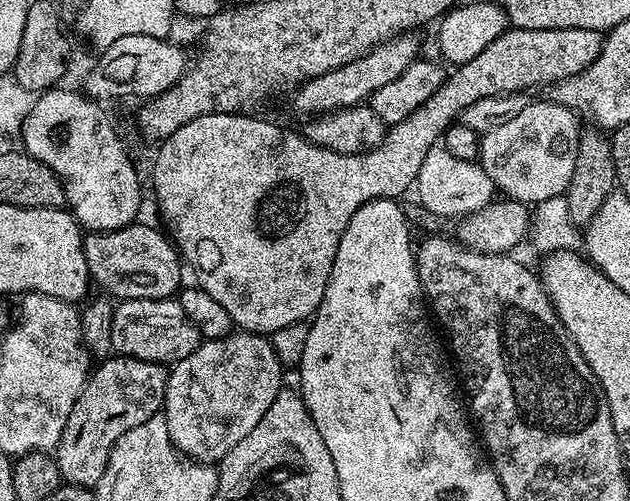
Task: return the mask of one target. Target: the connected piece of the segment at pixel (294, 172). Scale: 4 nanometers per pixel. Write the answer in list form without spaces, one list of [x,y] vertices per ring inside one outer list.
[[[507,27],[498,38],[484,48],[484,51],[480,52],[480,55],[476,55],[474,59],[469,59],[464,64],[457,66],[453,70],[455,73],[451,77],[449,74],[443,80],[440,88],[420,107],[416,107],[416,111],[412,111],[410,117],[389,126],[386,131],[386,138],[375,149],[368,149],[365,153],[337,153],[331,149],[316,147],[299,132],[289,133],[288,130],[281,129],[280,126],[273,125],[270,121],[261,121],[260,118],[254,117],[258,115],[243,115],[242,113],[200,115],[196,119],[184,123],[184,127],[176,130],[171,137],[165,138],[159,144],[162,146],[159,147],[158,158],[154,161],[154,197],[158,200],[158,209],[162,212],[163,219],[170,224],[169,236],[179,254],[184,258],[185,264],[189,268],[191,265],[198,272],[197,284],[204,291],[208,291],[208,295],[212,295],[212,299],[216,299],[216,303],[220,303],[220,307],[224,307],[224,311],[228,311],[228,315],[232,315],[234,324],[239,330],[259,335],[272,335],[289,325],[305,322],[307,319],[313,318],[324,299],[324,291],[330,278],[332,263],[336,259],[336,247],[340,243],[340,235],[344,235],[344,227],[348,227],[352,215],[356,215],[356,211],[360,211],[360,207],[364,207],[364,203],[374,201],[377,197],[398,199],[401,198],[401,193],[406,193],[409,189],[411,192],[420,175],[420,167],[424,164],[424,155],[428,155],[428,151],[433,145],[439,144],[440,138],[447,129],[451,128],[452,122],[461,118],[464,107],[472,107],[472,103],[476,103],[476,99],[503,97],[513,93],[526,95],[529,94],[529,89],[538,89],[541,85],[549,87],[555,85],[557,81],[563,81],[572,75],[582,73],[596,59],[596,55],[600,55],[603,40],[603,34],[597,29],[515,29]]]

